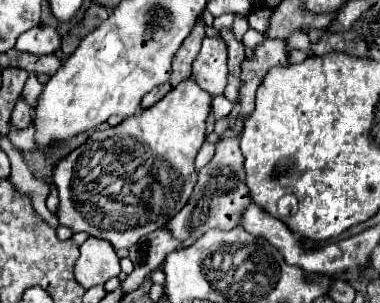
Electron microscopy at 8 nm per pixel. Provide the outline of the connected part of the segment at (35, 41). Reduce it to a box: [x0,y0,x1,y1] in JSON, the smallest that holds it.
[16,25,62,55]

